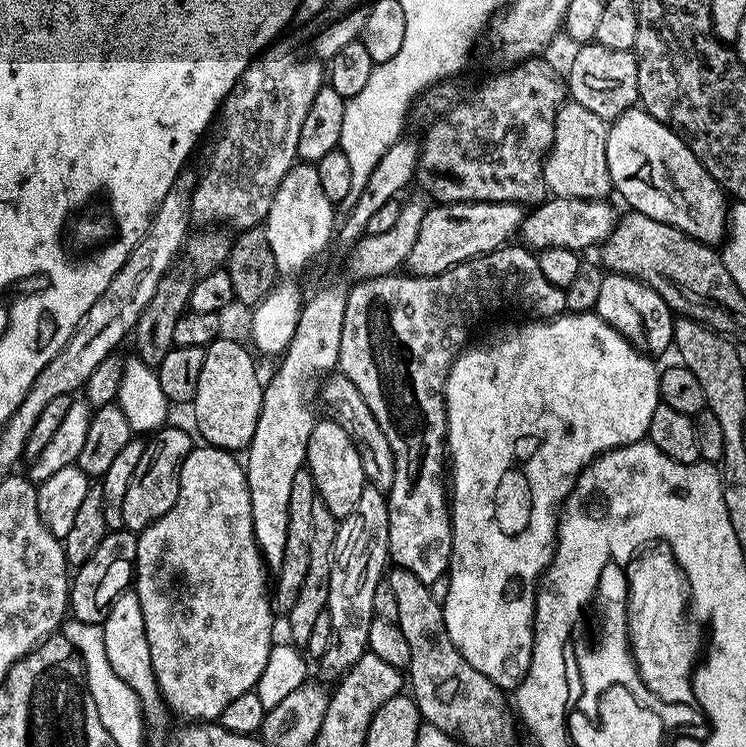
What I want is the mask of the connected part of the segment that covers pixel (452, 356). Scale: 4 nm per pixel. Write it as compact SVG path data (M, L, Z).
M524 246L512 247L495 248L486 256L475 256L461 264L455 264L442 274L434 274L433 276L413 276L411 274L375 276L372 280L360 280L356 282L356 285L353 283L348 289L346 322L342 326L342 346L340 347L338 368L343 376L350 378L350 382L354 382L354 386L358 386L358 394L362 394L370 414L374 414L374 418L378 418L378 426L382 426L382 434L386 434L386 442L390 442L390 450L394 454L394 482L386 492L388 497L388 555L395 567L410 570L410 574L414 574L414 578L418 578L423 584L429 586L435 585L435 580L443 581L445 579L448 566L452 562L452 513L450 511L450 492L446 487L448 423L444 409L444 383L448 381L448 367L456 359L461 349L469 343L464 328L474 327L476 316L488 316L492 311L508 312L513 308L516 312L525 312L528 318L550 320L553 316L561 315L566 309L564 289L554 286L554 282L550 282L550 278L546 278L546 274L542 274L542 266L538 266L537 253Z

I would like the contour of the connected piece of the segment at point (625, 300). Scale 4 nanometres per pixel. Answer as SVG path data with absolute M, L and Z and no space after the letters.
M619 274L605 275L602 282L602 290L598 294L598 302L594 309L596 315L600 316L614 330L618 330L633 346L653 358L660 358L667 348L673 347L672 325L674 313L672 307L661 298L650 286L646 286L641 280L635 280L633 276L622 276Z

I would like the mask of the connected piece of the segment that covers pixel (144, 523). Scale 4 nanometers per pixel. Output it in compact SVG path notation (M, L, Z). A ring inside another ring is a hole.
M165 426L159 429L145 443L142 459L134 469L134 478L130 478L126 498L122 498L122 522L129 532L137 534L143 532L145 528L158 522L158 518L162 518L162 514L166 514L166 510L170 510L174 502L178 502L182 462L186 462L186 458L191 454L194 441L192 441L191 431L188 433L184 428L172 427Z

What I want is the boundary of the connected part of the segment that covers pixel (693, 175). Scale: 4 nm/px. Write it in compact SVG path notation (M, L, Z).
M643 107L627 108L618 119L611 121L606 138L606 164L610 166L615 195L620 195L631 211L640 212L658 222L666 222L709 246L719 245L725 239L730 204L724 189L705 170L702 162L698 162L696 155L688 149L687 142L644 111Z

